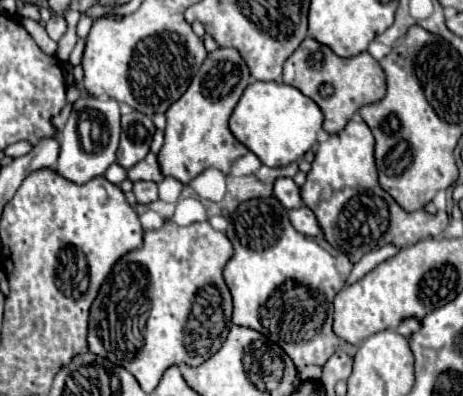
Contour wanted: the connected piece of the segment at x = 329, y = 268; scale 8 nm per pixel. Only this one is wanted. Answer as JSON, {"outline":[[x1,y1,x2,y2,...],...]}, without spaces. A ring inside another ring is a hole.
{"outline":[[277,197,249,199,241,203,229,217,227,237,233,243,235,255,225,265,225,281,233,295,233,323,253,327,265,337,273,339,295,363,297,369,305,365,325,365,337,351,341,339,333,333,333,297,341,291,351,273,353,263,349,257,329,244,321,245,321,239,307,237,293,229,287,209]]}

